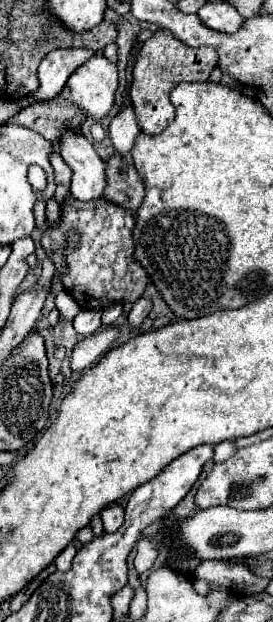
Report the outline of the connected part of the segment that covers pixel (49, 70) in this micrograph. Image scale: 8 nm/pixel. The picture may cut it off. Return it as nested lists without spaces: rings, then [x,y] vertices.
[[[55,49],[53,53],[49,53],[39,65],[37,71],[39,89],[33,93],[31,99],[35,101],[53,99],[57,93],[61,93],[69,75],[93,55],[95,53],[89,49]]]

